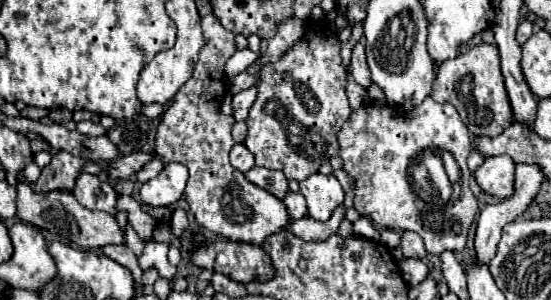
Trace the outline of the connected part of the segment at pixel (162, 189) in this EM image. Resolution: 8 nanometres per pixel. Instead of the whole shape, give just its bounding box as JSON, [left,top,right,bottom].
[141,163,187,207]

